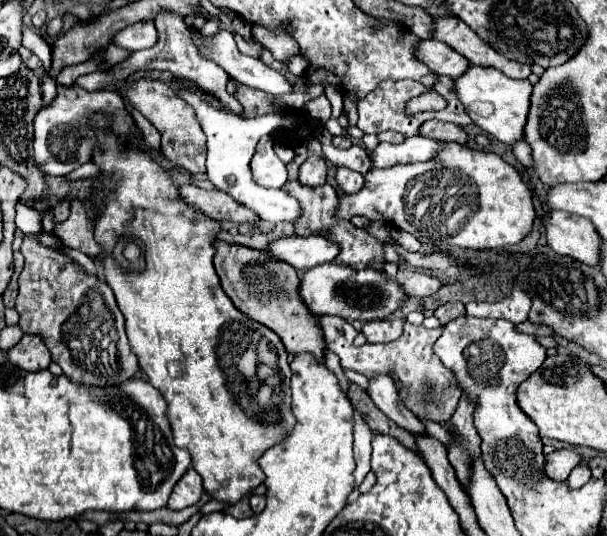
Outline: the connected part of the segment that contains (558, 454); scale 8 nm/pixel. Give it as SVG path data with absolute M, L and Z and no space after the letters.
M556 450L552 454L546 454L546 476L552 480L566 480L570 470L580 462L582 458L574 450Z

